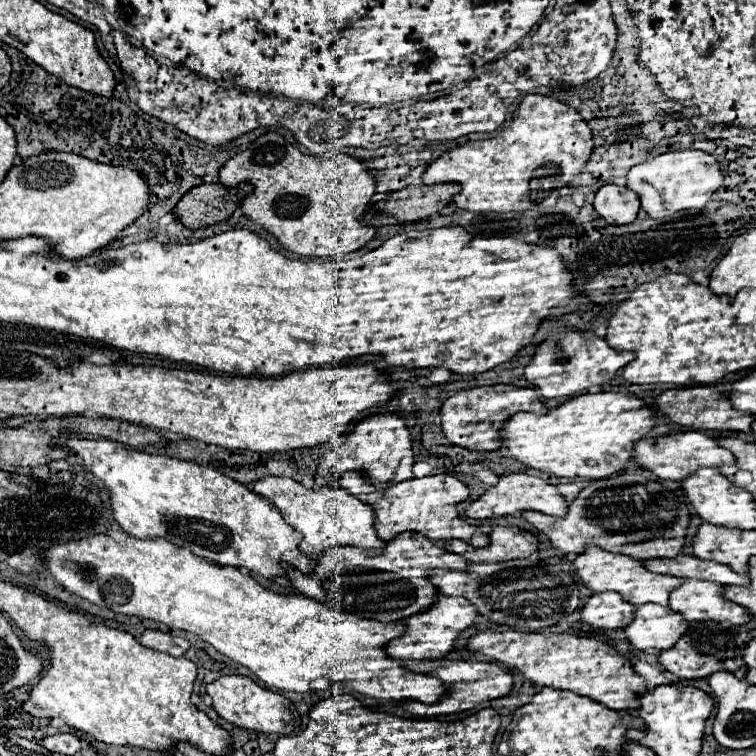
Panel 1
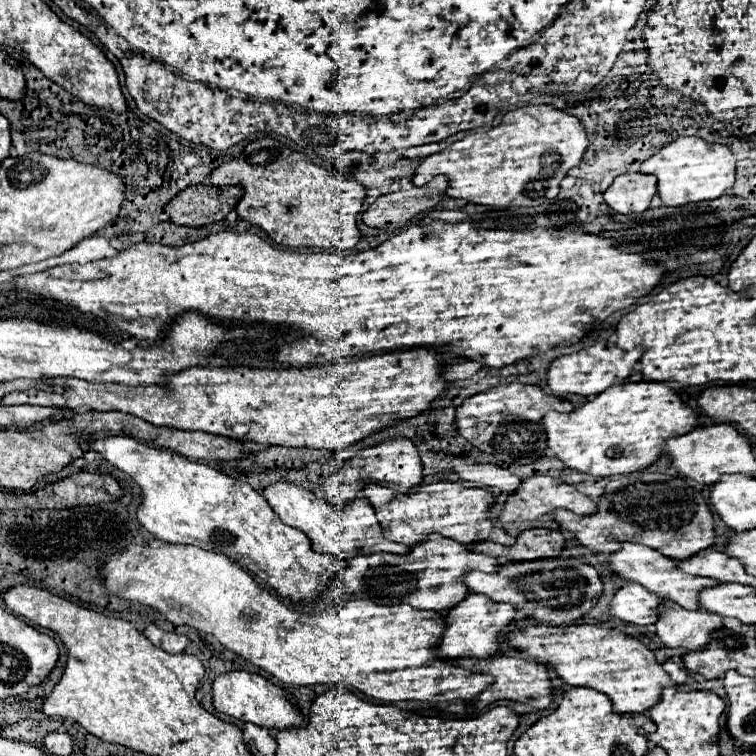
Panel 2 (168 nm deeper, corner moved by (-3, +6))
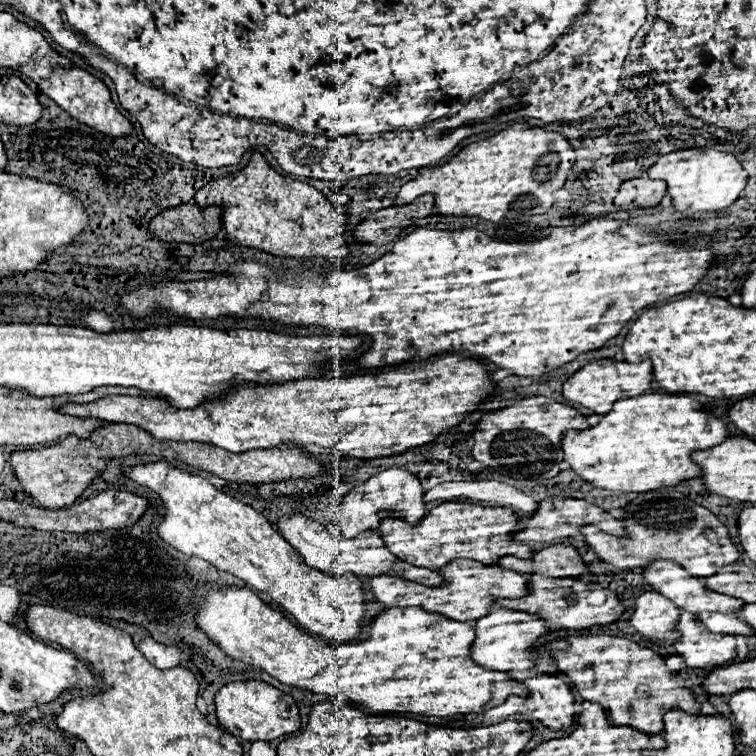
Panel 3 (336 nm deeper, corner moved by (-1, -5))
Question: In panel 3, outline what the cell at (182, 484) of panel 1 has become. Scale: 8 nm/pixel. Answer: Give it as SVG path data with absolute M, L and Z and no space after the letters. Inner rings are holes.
M167 460L159 462L149 462L149 464L139 464L139 466L121 466L121 472L141 484L147 486L149 490L157 492L163 506L165 506L165 516L161 524L157 526L159 538L173 546L175 550L187 554L187 556L199 556L213 564L219 570L225 570L229 574L235 574L241 578L245 584L249 584L253 590L267 594L273 602L277 602L291 618L309 630L311 634L325 636L335 642L349 642L359 636L361 630L361 618L363 618L363 582L359 576L349 574L347 576L329 576L325 572L317 572L315 568L309 568L305 560L301 560L301 554L269 524L269 520L259 514L255 508L239 502L237 498L227 496L225 492L217 490L209 480L181 470Z

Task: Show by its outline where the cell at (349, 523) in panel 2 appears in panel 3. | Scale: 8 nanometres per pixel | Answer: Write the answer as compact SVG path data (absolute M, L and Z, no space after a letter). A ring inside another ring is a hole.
M289 514L289 516L281 516L277 520L277 530L281 532L281 536L297 550L301 552L301 556L305 558L305 562L311 568L317 568L321 572L333 574L333 576L341 576L347 572L353 572L355 576L367 578L367 576L377 576L377 574L395 574L399 578L405 580L413 580L413 582L421 582L425 586L439 586L443 584L443 578L427 568L417 568L413 564L405 564L405 560L397 560L397 556L393 556L385 546L383 540L379 538L379 534L375 530L365 530L361 536L349 540L349 538L335 538L329 534L329 530L303 516L303 514Z

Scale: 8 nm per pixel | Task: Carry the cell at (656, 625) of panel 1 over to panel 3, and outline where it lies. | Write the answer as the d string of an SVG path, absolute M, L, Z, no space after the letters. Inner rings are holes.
M701 624L691 626L673 644L689 668L717 668L735 660L735 638L729 634L713 634Z

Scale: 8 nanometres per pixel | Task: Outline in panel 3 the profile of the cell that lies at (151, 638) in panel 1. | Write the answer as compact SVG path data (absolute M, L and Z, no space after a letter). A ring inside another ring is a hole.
M151 636L145 638L141 644L139 644L139 650L143 652L143 656L157 668L173 668L173 666L179 666L179 656L181 656L181 650L175 648L175 646L165 646L165 644L159 644L155 642Z

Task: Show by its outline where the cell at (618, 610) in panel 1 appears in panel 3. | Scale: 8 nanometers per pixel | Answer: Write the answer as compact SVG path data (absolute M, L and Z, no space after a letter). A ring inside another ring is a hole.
M643 592L637 596L633 614L627 624L651 640L675 642L679 638L679 614L681 610L677 610L677 606L659 592Z

